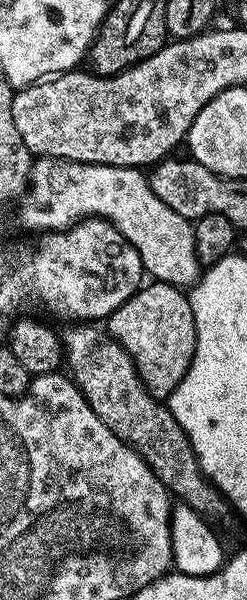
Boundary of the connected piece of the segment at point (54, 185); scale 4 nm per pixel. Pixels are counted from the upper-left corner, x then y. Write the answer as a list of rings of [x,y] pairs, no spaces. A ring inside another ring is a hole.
[[[36,157],[32,163],[32,174],[28,176],[27,190],[19,198],[19,205],[21,223],[35,231],[68,229],[88,217],[101,217],[103,221],[109,221],[138,251],[149,278],[177,287],[191,287],[202,276],[202,266],[194,247],[193,222],[178,215],[178,211],[166,207],[166,203],[154,195],[147,176],[139,168],[127,169],[121,165],[95,165],[57,157]]]

